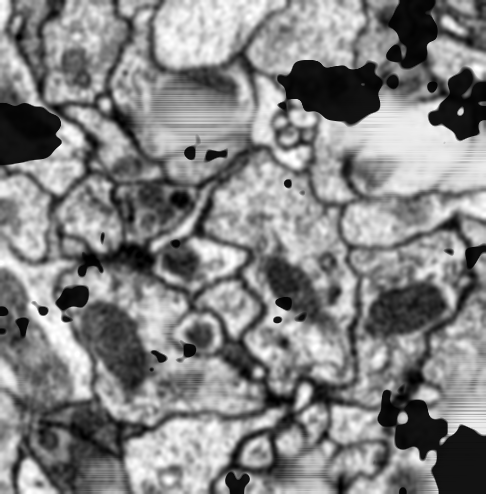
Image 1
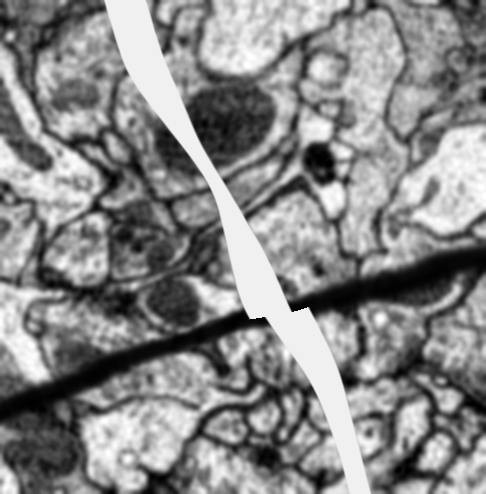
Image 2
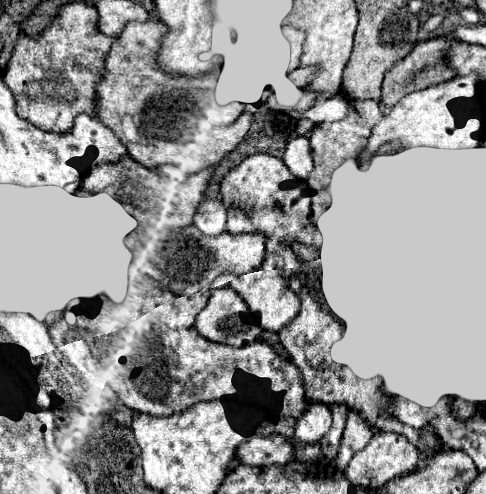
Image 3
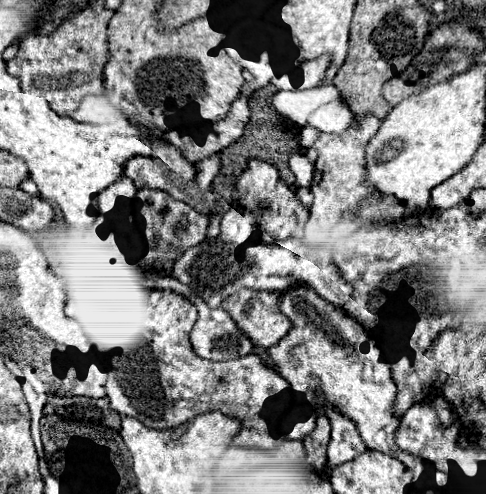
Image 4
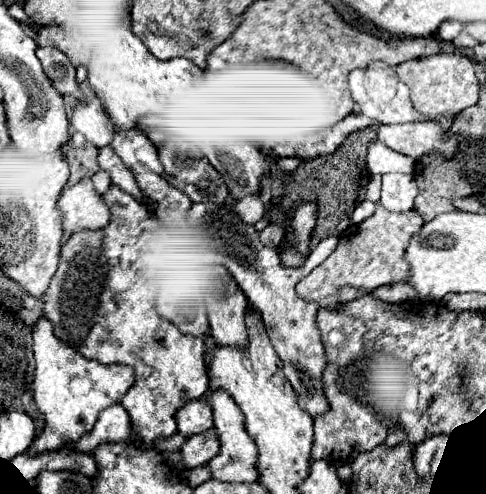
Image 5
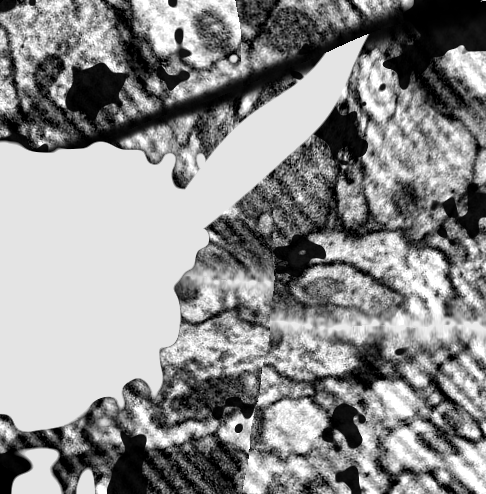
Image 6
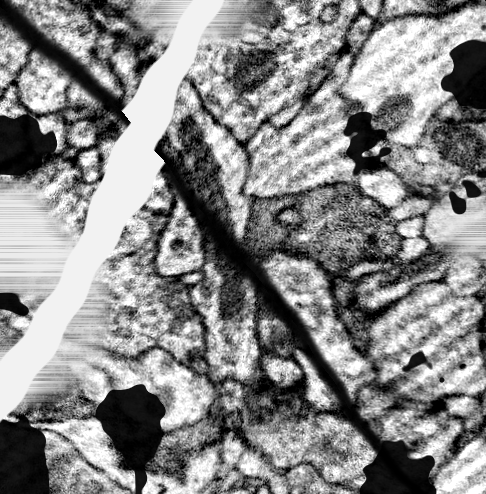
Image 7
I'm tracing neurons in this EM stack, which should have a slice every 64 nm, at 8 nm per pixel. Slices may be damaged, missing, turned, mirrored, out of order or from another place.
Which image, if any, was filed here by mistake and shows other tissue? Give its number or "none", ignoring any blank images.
none

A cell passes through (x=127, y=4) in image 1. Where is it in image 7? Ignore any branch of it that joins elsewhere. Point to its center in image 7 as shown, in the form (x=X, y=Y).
(x=465, y=406)

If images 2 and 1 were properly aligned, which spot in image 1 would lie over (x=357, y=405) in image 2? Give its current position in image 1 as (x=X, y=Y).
(x=359, y=429)

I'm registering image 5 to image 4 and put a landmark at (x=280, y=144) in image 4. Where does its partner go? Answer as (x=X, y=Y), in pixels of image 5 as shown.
(x=343, y=186)

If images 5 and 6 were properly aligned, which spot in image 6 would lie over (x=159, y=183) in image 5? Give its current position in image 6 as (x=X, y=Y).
(x=311, y=353)

